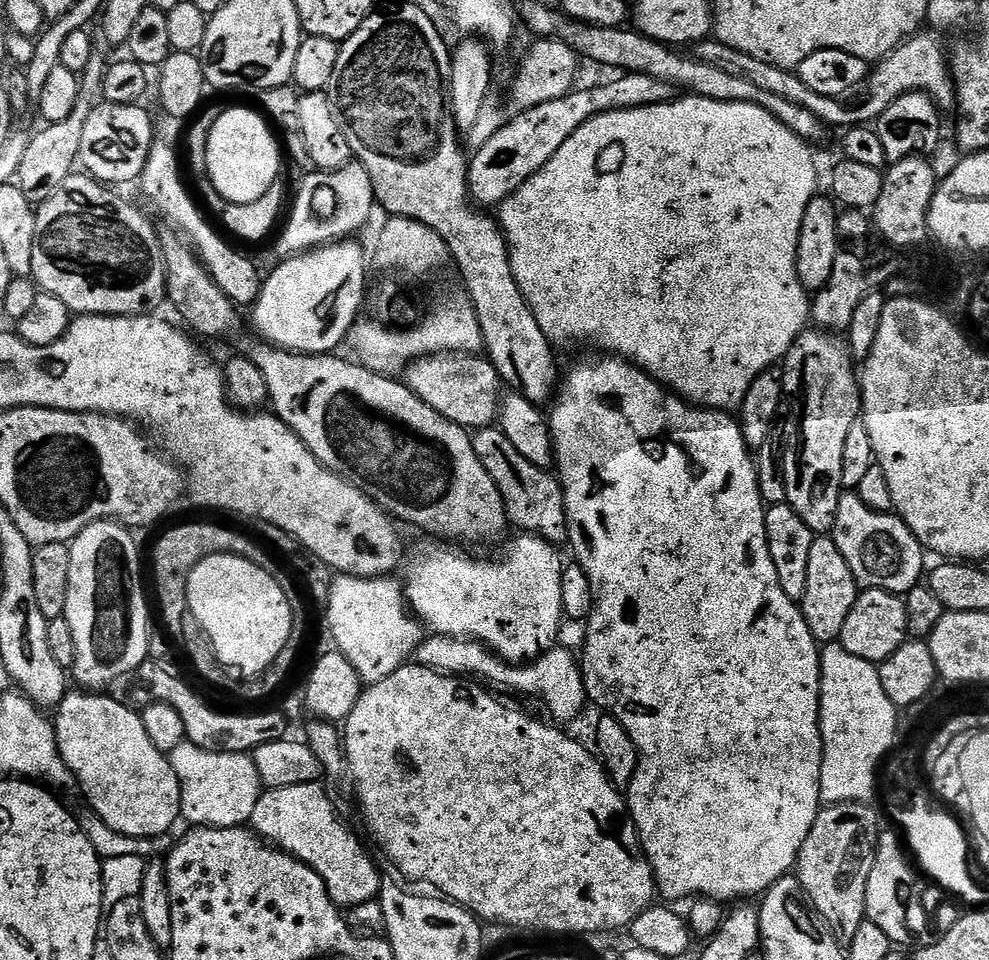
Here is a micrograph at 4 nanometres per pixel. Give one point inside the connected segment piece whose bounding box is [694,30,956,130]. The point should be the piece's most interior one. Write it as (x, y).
(919, 64)

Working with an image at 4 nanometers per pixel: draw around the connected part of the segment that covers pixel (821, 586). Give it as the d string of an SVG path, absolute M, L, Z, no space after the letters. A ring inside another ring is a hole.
M817 535L810 546L810 560L806 565L806 594L802 601L804 620L810 626L817 645L839 641L842 626L846 624L850 610L854 610L857 595L858 585L854 574L850 566L846 566L846 558L842 558L831 535Z

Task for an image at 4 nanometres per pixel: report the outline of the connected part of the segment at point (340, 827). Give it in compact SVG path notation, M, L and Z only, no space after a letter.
M323 783L295 784L285 788L274 788L265 791L260 797L258 806L254 806L254 814L250 821L251 827L263 836L267 843L277 847L282 852L289 852L296 860L301 860L310 866L326 882L330 898L341 909L347 910L362 902L370 902L380 895L382 877L376 869L374 861L368 857L366 849L360 845L360 840L340 821L336 808L332 805L333 797L323 788Z

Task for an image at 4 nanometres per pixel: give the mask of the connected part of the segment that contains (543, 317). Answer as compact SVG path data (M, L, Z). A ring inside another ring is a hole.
M691 94L681 95L672 101L671 104L655 104L646 110L633 110L630 112L610 112L603 116L590 118L558 150L553 152L552 157L544 166L540 168L530 179L525 180L522 186L518 186L512 191L504 203L499 205L498 223L503 231L504 239L508 244L508 262L512 267L514 278L520 287L520 293L526 298L532 313L538 318L538 326L547 334L548 339L553 342L559 340L589 340L592 344L604 348L605 353L620 357L621 360L628 360L631 364L636 364L644 369L649 376L653 376L659 384L666 388L671 388L678 396L684 397L689 404L702 408L711 408L718 412L731 413L738 410L744 404L746 390L750 390L750 382L758 378L766 369L779 365L792 348L794 341L799 338L800 333L805 331L810 324L810 293L804 289L802 282L798 278L798 238L802 234L802 218L806 218L806 206L810 206L812 199L818 195L816 188L816 160L812 157L812 152L806 141L798 134L789 132L785 124L770 110L766 110L757 104L750 102L714 102L710 98L693 96Z

